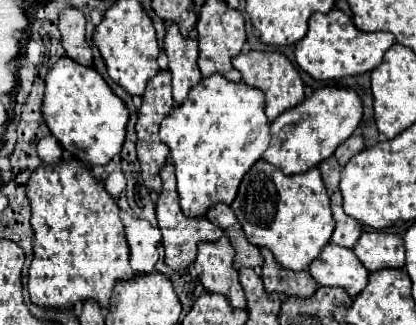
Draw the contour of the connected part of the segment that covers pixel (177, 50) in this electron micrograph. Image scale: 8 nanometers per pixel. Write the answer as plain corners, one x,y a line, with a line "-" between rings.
169,25
163,47
169,57
169,71
173,75
173,99
175,105
179,105
185,101
191,85
201,81
201,71
197,65
199,43
193,37
181,35
177,25

